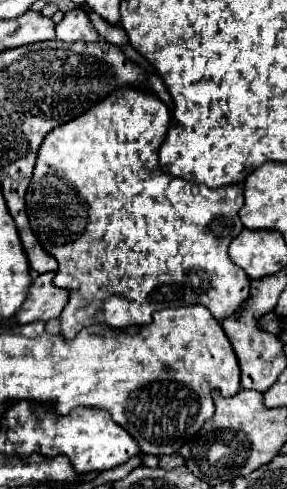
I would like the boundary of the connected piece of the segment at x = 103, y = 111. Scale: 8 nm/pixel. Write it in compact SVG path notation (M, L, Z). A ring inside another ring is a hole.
M123 86L117 88L115 92L111 92L103 102L95 104L93 108L89 108L85 114L77 116L75 120L61 124L59 128L51 130L51 134L45 136L39 154L37 154L37 164L35 164L35 172L27 190L27 214L29 214L29 222L33 232L37 234L39 242L43 244L43 248L57 258L59 262L59 270L55 272L53 284L55 286L67 286L71 288L71 298L61 314L61 332L65 338L73 338L77 334L77 328L97 320L97 322L105 322L109 326L115 328L125 328L131 324L147 324L151 322L151 314L155 310L165 310L165 308L179 308L179 306L191 306L191 304L201 304L205 306L217 320L223 320L227 316L231 316L239 304L243 300L249 298L249 278L247 274L231 262L227 248L231 244L231 240L243 230L243 224L239 222L237 214L243 206L243 188L239 184L231 184L231 186L221 186L221 188L207 188L207 186L199 186L197 190L193 190L193 184L183 180L183 178L167 178L161 170L159 170L159 160L157 160L157 152L159 146L163 144L167 130L169 130L168 107L159 98L155 98L149 90L139 88L139 86Z

